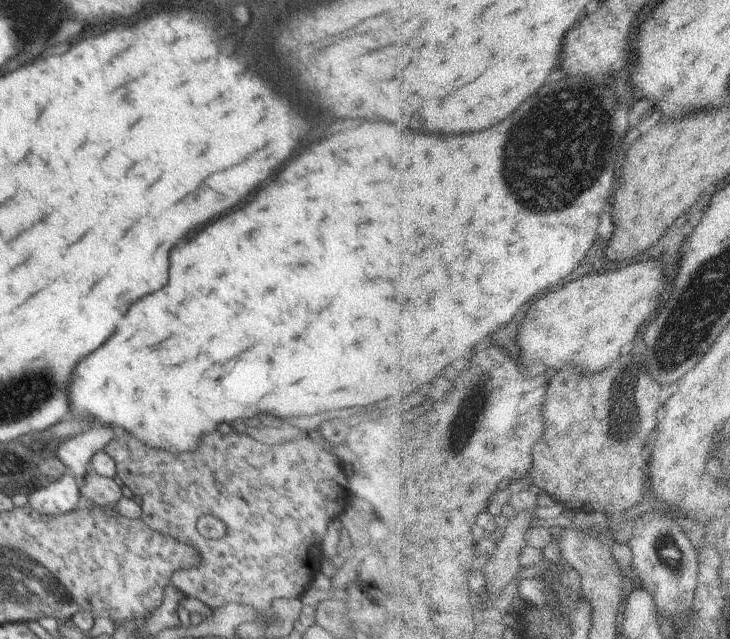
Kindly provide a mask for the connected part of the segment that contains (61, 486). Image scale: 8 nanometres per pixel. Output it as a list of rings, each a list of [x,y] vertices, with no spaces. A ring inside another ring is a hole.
[[[62,475],[51,483],[38,484],[29,494],[30,507],[45,515],[65,515],[80,508],[81,490],[71,475]]]

